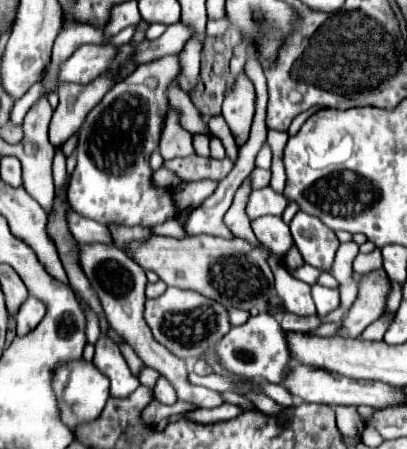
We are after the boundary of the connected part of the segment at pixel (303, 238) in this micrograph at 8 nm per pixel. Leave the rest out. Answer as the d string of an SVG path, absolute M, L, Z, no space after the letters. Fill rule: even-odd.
M298 211L294 215L294 219L290 221L290 231L304 263L324 273L330 273L336 249L340 245L336 233L318 217L308 215L304 211Z

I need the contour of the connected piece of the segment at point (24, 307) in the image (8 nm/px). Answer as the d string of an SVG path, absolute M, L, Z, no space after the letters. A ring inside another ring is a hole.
M28 295L26 301L18 309L18 315L16 315L18 335L26 335L28 331L32 331L42 321L44 315L46 315L46 305L38 297Z

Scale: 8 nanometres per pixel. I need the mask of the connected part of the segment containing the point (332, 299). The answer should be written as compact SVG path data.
M312 285L312 299L316 303L318 315L326 315L328 311L336 309L340 305L340 293L338 289L328 289L322 285Z

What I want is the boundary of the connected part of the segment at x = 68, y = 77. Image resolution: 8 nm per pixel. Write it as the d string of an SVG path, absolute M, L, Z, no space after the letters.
M80 45L70 59L66 59L58 69L56 87L64 83L90 83L96 79L108 63L112 63L116 55L116 47L100 47L100 45Z

